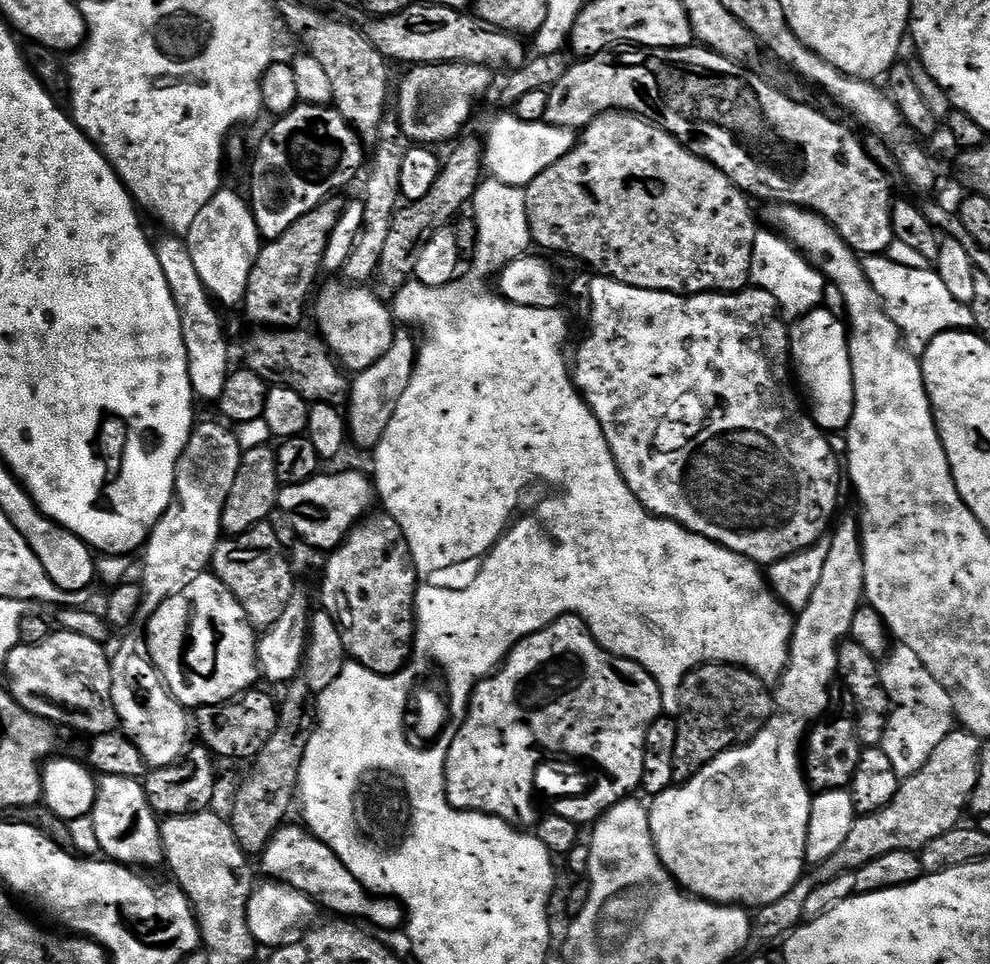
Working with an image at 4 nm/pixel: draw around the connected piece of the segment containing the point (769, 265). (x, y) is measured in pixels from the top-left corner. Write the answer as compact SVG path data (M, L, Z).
M762 228L756 233L750 282L773 294L781 313L787 319L799 320L825 301L823 298L825 290L828 290L828 282L824 274L788 240L779 233L772 232Z

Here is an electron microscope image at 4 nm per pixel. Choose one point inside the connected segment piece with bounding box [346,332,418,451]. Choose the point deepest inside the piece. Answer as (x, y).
(374, 394)

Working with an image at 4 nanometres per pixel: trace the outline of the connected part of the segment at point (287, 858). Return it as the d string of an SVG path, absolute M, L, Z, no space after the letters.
M285 826L276 832L276 837L268 843L262 853L264 868L273 881L288 884L294 890L315 900L321 909L329 908L340 918L355 918L357 921L369 920L376 928L400 928L406 924L406 909L398 900L373 894L346 870L346 866L321 840L316 839L307 827L291 828Z

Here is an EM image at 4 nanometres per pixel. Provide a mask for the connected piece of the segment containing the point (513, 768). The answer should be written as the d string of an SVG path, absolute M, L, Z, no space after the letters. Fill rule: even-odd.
M563 616L550 626L530 634L525 640L512 647L512 653L504 661L502 667L493 672L486 680L481 680L472 691L472 699L467 716L456 729L456 737L446 758L446 790L448 800L459 812L485 812L487 816L502 818L507 824L515 824L528 830L537 823L536 816L536 775L540 768L544 772L552 772L556 768L556 788L561 796L556 800L555 815L573 820L578 826L591 825L604 813L613 808L620 800L629 799L635 788L639 789L644 782L644 751L648 745L648 731L655 720L661 719L664 708L665 693L661 692L658 682L638 662L630 662L621 656L607 652L588 631L588 625L580 616Z

